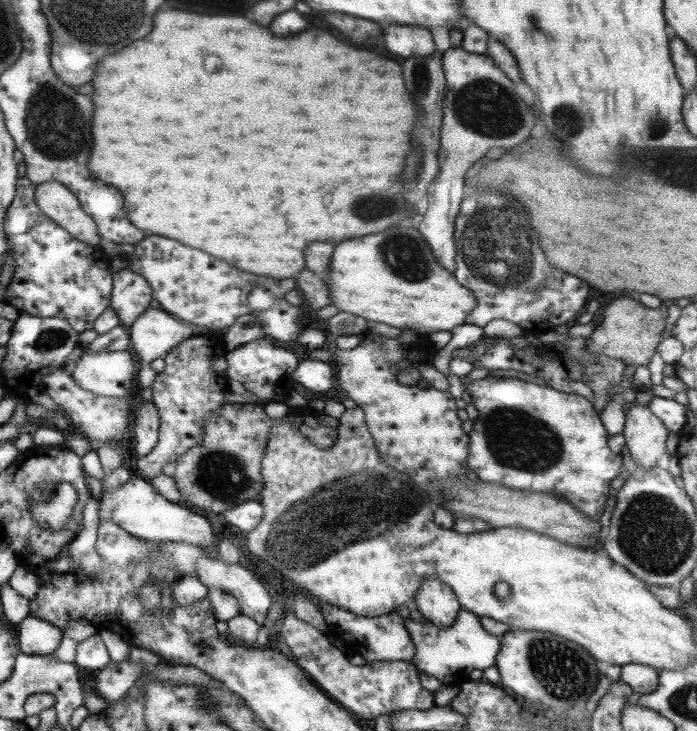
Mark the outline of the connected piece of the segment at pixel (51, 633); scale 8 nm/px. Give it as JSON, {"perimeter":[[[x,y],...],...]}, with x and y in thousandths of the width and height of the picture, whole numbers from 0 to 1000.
{"perimeter":[[[39,843],[20,862],[23,884],[42,897],[73,895],[88,878],[89,865],[73,854]]]}

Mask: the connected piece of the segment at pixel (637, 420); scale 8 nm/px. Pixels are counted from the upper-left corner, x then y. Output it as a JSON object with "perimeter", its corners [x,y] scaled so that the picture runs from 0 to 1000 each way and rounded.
{"perimeter":[[[904,550],[897,564],[895,583],[891,594],[895,611],[900,613],[912,640],[931,643],[948,621],[954,620],[958,590],[951,579],[928,555]]]}

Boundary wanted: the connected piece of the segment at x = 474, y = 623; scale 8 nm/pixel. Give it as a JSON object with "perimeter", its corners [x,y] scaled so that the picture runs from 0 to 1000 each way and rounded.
{"perimeter":[[[660,833],[650,854],[643,859],[626,859],[613,850],[593,851],[590,845],[577,845],[578,858],[584,862],[595,896],[590,908],[608,925],[615,922],[637,937],[670,933],[676,917],[693,917],[709,910],[710,897],[716,889],[714,871],[699,866],[690,858],[687,845],[676,837]]]}

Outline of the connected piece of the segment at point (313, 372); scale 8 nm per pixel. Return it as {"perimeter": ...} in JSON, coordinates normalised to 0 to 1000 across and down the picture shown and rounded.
{"perimeter":[[[433,490],[420,506],[419,518],[423,525],[430,525],[440,535],[448,535],[452,542],[461,542],[478,528],[481,506],[473,497]]]}

